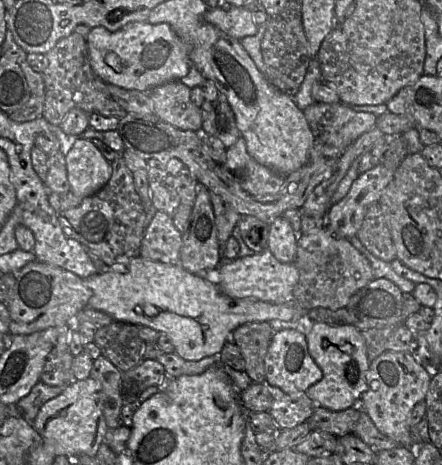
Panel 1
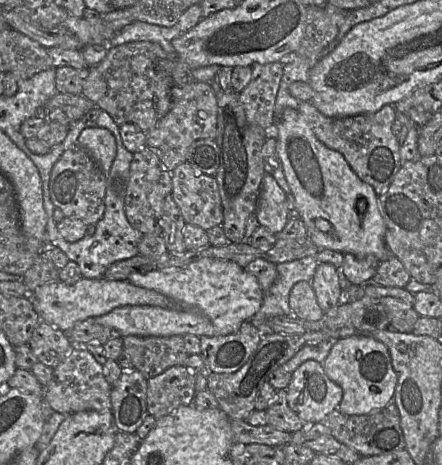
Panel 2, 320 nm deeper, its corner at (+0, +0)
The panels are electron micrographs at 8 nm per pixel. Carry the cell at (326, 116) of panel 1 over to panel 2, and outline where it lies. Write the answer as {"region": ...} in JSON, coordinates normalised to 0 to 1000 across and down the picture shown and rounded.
{"region":[[[676,219],[674,230],[719,301],[767,327],[808,378],[837,398],[855,422],[880,404],[907,361],[905,310],[885,280],[896,256],[889,226],[871,226],[848,243],[785,252],[740,252],[704,219]]]}

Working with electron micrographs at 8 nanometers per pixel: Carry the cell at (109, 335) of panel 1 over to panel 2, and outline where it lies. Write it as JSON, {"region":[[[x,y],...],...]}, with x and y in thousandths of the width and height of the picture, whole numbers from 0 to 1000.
{"region":[[[292,720],[276,725],[276,731],[278,751],[292,761],[303,791],[333,815],[357,809],[389,787],[419,785],[428,766],[410,720]]]}

